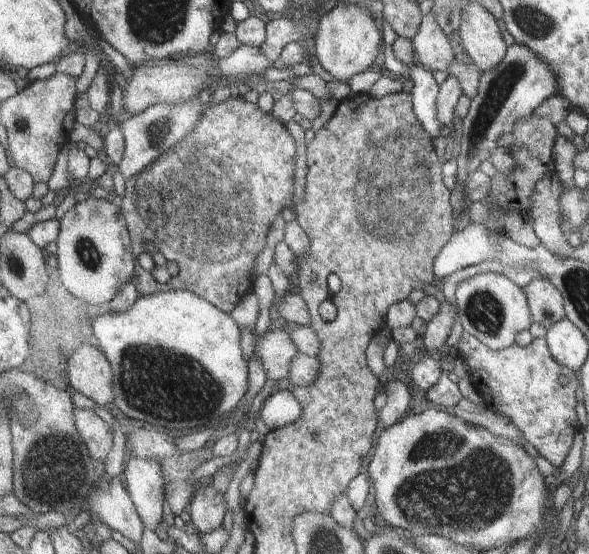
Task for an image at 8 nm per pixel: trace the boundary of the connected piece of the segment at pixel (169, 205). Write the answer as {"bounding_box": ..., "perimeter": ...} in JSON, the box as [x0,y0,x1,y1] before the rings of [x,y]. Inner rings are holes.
{"bounding_box":[117,98,296,314],"perimeter":[[[228,98],[219,104],[206,106],[201,121],[190,134],[162,153],[156,162],[151,162],[131,179],[125,179],[126,192],[118,199],[117,205],[129,230],[136,260],[135,281],[140,296],[190,291],[230,314],[248,293],[253,292],[256,280],[253,278],[253,264],[264,248],[273,220],[281,216],[283,206],[294,206],[295,156],[296,145],[292,135],[271,112],[264,112],[256,103],[243,98]],[[148,244],[154,244],[159,249],[153,256],[150,254],[152,258],[178,265],[178,273],[166,284],[159,284],[151,272],[139,267],[138,256],[147,252]]]}

